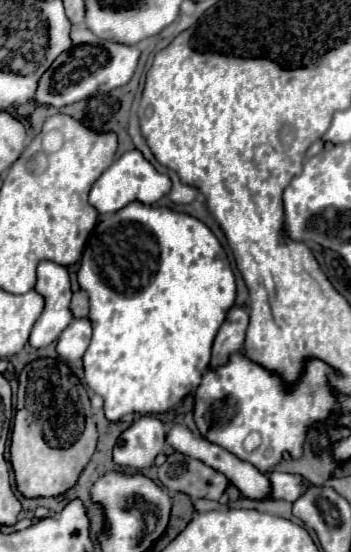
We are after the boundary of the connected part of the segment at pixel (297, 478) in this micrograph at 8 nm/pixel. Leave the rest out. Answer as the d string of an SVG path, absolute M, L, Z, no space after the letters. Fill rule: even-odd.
M273 471L273 473L269 473L269 479L271 479L271 487L273 487L273 499L297 501L297 497L301 497L301 493L305 493L305 485L309 485L309 481L303 475L295 475L295 473Z

